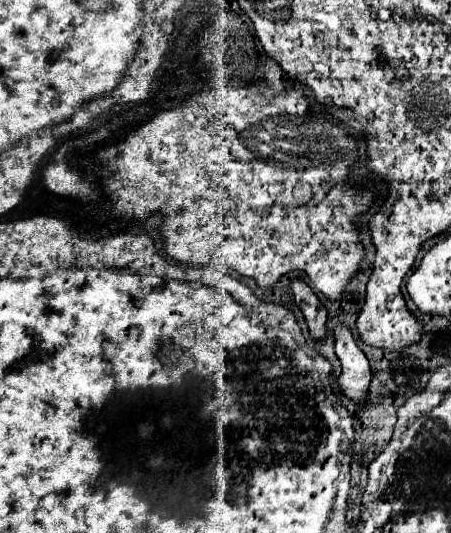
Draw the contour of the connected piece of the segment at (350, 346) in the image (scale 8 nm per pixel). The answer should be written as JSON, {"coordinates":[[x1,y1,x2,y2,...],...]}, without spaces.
{"coordinates":[[345,325,335,327,335,351,341,361,341,375,337,377,341,393,353,403,365,405,371,383,371,367]]}

